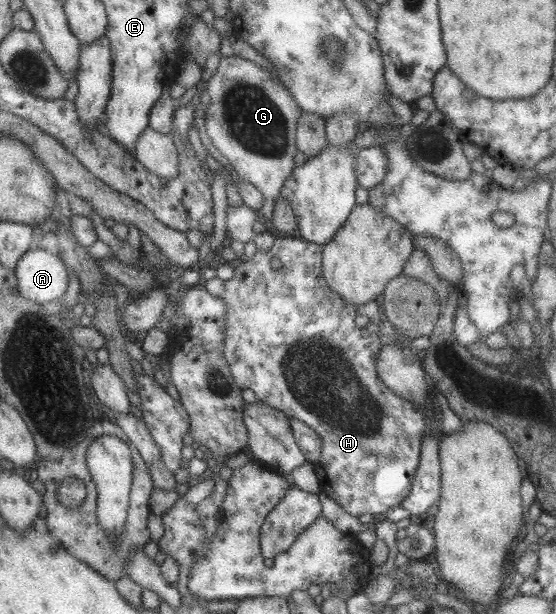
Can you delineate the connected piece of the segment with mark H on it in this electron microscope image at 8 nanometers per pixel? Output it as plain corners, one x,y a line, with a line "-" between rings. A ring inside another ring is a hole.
277,234
273,245
266,251
255,250
251,257
243,257
235,261
230,279
223,282
214,276
204,283
203,288
210,295
222,299
224,307
226,307
225,325
223,325
223,358
229,365
235,385
241,390
244,388
251,389
258,401
311,427
318,435
321,443
320,455
313,462
321,491
330,499
333,499
344,511
356,518
359,515
364,515
364,513
370,513
373,516
375,513
384,513
390,507
399,505
411,490
411,481
418,467
419,449
427,427
427,420
424,418
424,413
421,413
422,408
415,407
409,401
394,395
394,392
390,391
384,385
384,382
379,380
376,371
376,355
382,344
380,344
376,334
378,333
376,323
382,319
382,313
378,312
378,305
375,301
372,301
364,305
354,306
344,302
340,296
334,294
334,291
326,286
325,279
321,276
321,253
321,245
304,240
300,241
300,239
294,239
288,235
-
272,259
278,261
278,267
272,267
272,263
270,263

